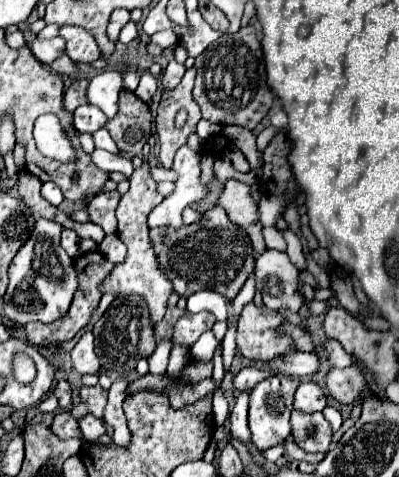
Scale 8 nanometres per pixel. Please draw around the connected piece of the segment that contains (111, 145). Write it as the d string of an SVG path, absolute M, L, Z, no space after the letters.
M105 128L94 132L92 134L92 137L94 139L96 149L106 150L113 154L119 153L120 150L118 149L117 145L114 143L110 134Z

